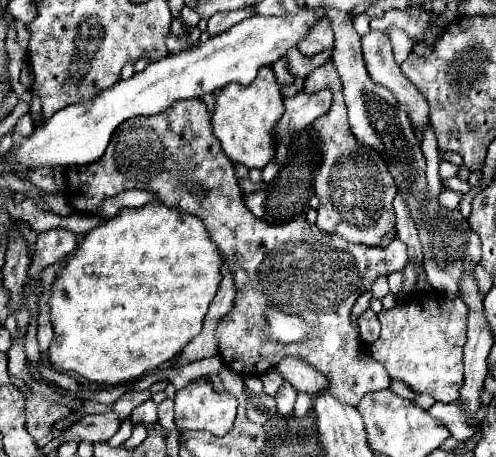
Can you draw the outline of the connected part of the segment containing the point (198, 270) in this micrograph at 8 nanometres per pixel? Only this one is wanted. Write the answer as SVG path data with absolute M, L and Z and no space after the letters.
M151 201L139 209L121 209L115 217L107 219L103 225L91 229L81 245L71 253L71 259L65 263L65 267L61 267L55 273L55 281L51 285L51 297L49 297L49 315L51 315L51 325L53 325L53 341L49 347L49 361L55 369L59 371L69 371L69 373L77 373L89 381L95 383L104 383L105 385L123 384L135 379L139 379L143 373L157 369L161 363L173 359L187 341L191 341L195 335L201 333L203 327L203 317L217 293L219 281L221 281L221 255L215 247L215 243L211 243L205 225L195 217L195 215L187 215L187 213L177 213L177 209L169 209L159 201Z

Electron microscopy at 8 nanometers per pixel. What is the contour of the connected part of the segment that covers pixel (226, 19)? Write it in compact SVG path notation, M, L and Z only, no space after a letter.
M255 5L243 7L243 9L239 9L239 11L231 11L231 13L217 13L217 15L213 15L213 17L208 20L207 32L211 37L217 36L219 33L231 29L235 23L251 17L253 13L255 13Z

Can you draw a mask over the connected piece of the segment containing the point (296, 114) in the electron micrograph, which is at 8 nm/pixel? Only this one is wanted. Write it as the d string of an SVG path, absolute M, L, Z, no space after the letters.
M329 89L317 91L317 93L305 93L299 91L293 97L285 99L285 113L275 129L277 141L285 135L287 129L301 131L303 127L311 125L315 119L319 119L323 113L329 111L333 101L333 93Z

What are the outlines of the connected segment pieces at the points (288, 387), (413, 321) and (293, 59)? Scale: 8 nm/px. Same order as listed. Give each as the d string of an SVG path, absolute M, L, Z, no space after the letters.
M283 383L275 395L275 401L277 401L277 413L287 417L293 413L293 403L295 403L295 397L297 397L297 391L291 383Z
M423 295L419 301L397 305L379 313L381 337L371 345L371 357L385 365L391 379L407 383L413 391L429 393L441 403L459 399L459 387L463 385L463 343L467 341L467 305L457 297L453 301L439 295Z
M291 49L287 55L285 55L287 59L289 59L289 73L291 75L297 75L297 77L307 77L315 67L319 67L319 65L323 65L330 58L330 49L326 49L321 53L315 55L315 57L305 57L305 55L301 55L297 49Z

